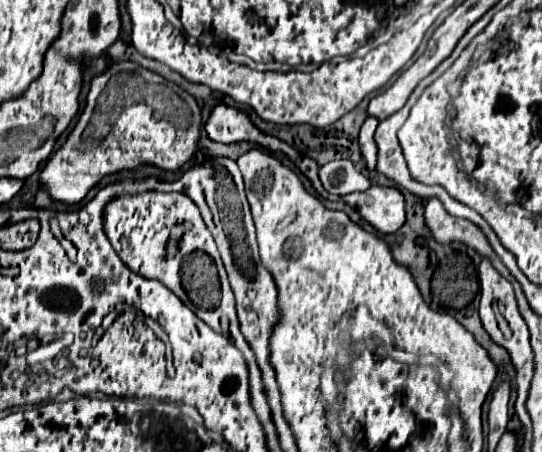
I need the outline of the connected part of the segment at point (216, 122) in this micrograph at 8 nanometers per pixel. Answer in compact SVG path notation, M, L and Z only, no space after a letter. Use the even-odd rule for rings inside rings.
M214 107L206 123L206 133L216 143L238 143L238 137L249 137L249 141L268 149L266 135L250 123L244 113L234 107Z

